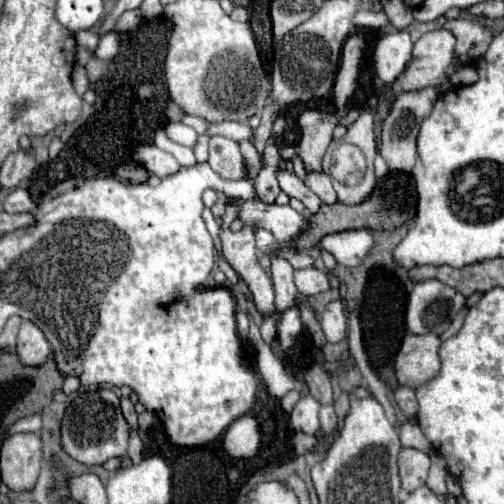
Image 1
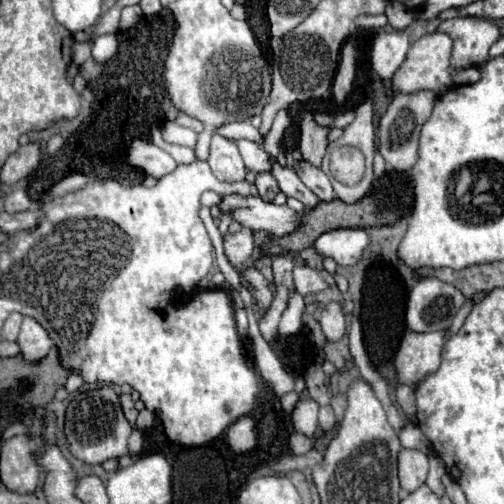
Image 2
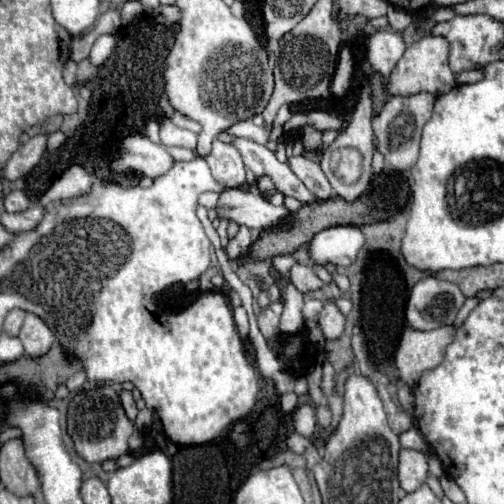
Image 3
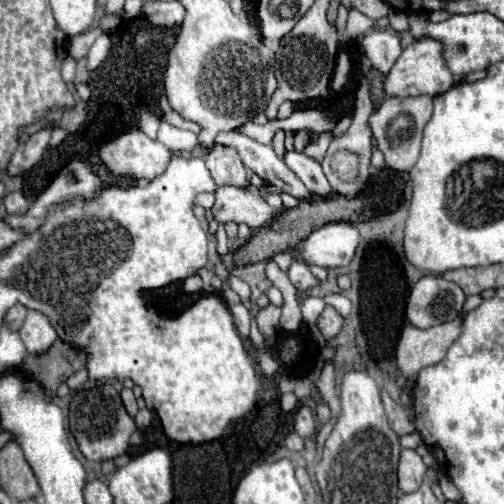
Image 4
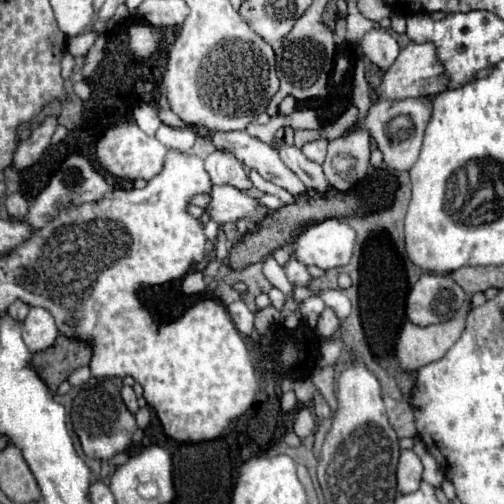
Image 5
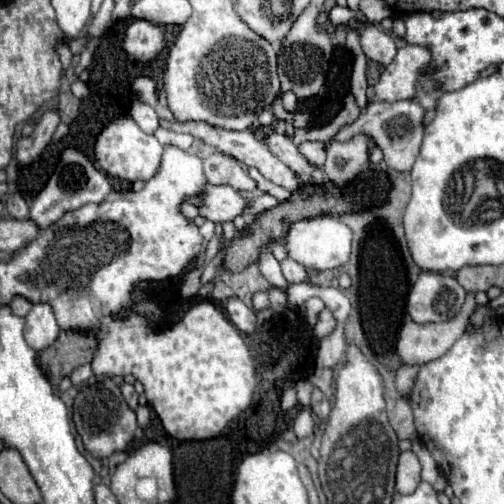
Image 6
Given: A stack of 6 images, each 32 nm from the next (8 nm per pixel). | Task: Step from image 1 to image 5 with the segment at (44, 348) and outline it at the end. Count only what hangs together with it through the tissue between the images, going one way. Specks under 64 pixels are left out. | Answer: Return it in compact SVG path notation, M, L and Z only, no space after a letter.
M30 308L30 314L24 320L22 336L28 348L32 348L32 352L50 348L58 336L58 328L54 324L52 314L46 308Z

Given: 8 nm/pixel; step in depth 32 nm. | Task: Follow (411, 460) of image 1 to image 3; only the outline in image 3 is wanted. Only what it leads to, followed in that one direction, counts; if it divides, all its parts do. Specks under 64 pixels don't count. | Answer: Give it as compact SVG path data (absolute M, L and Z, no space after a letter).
M400 450L398 464L398 480L404 492L414 492L428 478L428 462L426 456L418 450Z

